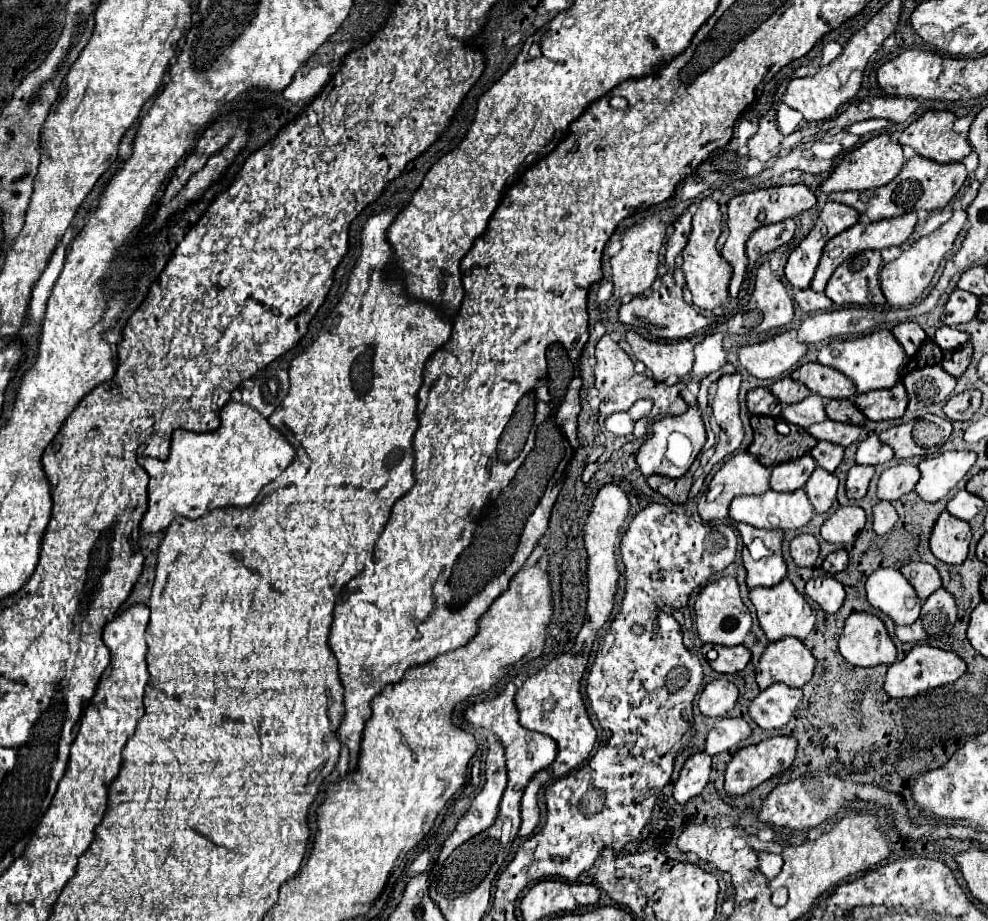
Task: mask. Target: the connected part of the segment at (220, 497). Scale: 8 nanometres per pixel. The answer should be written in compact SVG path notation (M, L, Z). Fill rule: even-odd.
M227 402L221 412L221 426L215 432L207 434L195 434L187 430L175 430L171 440L171 452L167 460L155 460L155 458L141 458L139 464L149 472L149 508L141 520L141 528L145 532L159 532L165 530L175 516L185 518L199 518L209 510L225 508L225 506L249 506L259 490L275 480L295 458L295 448L287 442L287 438L273 428L265 416L261 416L255 408L243 402Z

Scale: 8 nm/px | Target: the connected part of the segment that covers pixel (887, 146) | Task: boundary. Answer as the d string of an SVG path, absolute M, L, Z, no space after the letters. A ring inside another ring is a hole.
M879 134L873 136L871 140L867 140L865 144L861 144L859 148L847 152L843 156L843 160L837 164L837 168L833 170L833 174L821 184L821 190L825 194L831 192L845 192L845 190L869 190L869 188L879 188L889 184L901 170L905 158L903 158L903 150L899 142L893 142L889 138L889 134Z

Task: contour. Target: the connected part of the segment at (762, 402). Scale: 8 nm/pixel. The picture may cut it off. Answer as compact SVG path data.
M753 388L747 394L747 408L751 414L771 416L771 410L775 404L777 404L777 398L771 394L769 388Z

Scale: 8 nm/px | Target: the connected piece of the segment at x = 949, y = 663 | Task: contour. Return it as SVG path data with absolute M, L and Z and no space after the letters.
M921 644L921 646L915 646L903 660L889 666L889 672L885 678L885 692L891 698L911 698L929 688L951 684L963 674L965 674L965 662L955 652L947 652L941 648Z

